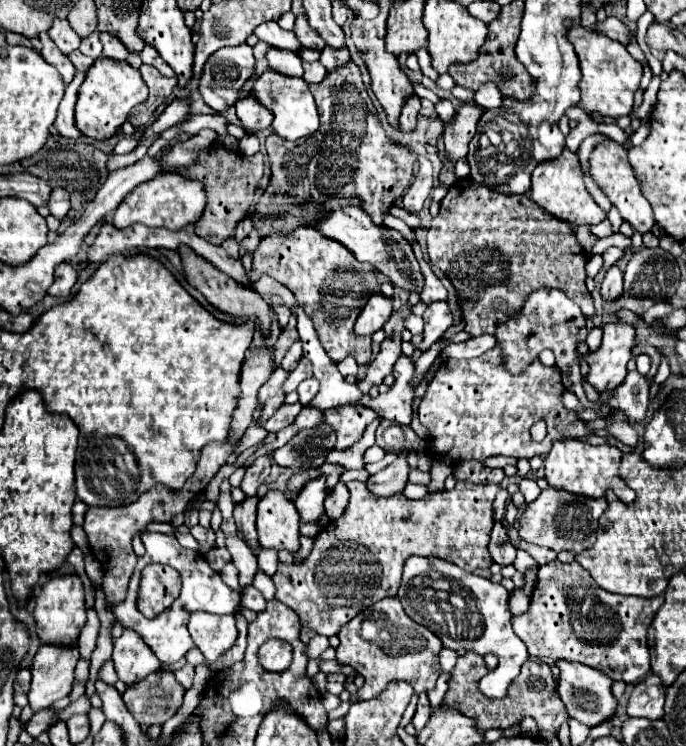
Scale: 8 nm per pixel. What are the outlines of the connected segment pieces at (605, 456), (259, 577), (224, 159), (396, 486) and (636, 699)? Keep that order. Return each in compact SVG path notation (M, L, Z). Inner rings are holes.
M558 439L552 443L552 449L544 459L544 477L552 487L566 489L570 493L586 497L602 497L606 495L606 489L614 489L620 501L630 503L634 501L636 493L618 475L620 459L622 451L614 445L590 445L580 439Z
M258 569L258 573L254 575L254 583L252 583L252 585L266 597L266 601L268 601L268 599L274 599L274 593L276 593L274 583L272 583L272 579L270 579L262 569Z
M210 145L206 149L202 149L200 161L198 161L196 167L178 169L178 173L182 173L188 179L196 179L204 185L208 201L206 201L204 213L202 213L198 225L196 225L196 235L206 239L208 243L220 245L228 237L234 235L238 221L248 213L248 209L252 205L256 185L258 185L258 181L262 179L262 173L264 173L264 155L256 153L252 157L246 157L246 155L238 153L238 157L236 157L234 153L226 153L226 149L218 149L216 145ZM232 157L234 157L234 161L238 161L238 163L234 163L234 169L232 169Z
M402 451L392 465L388 465L376 475L370 475L366 481L366 487L376 497L390 497L404 489L404 485L408 483L408 473L410 473L410 467L406 463L406 451Z
M656 673L646 675L636 683L630 701L628 715L630 717L648 717L658 719L664 715L664 683Z

